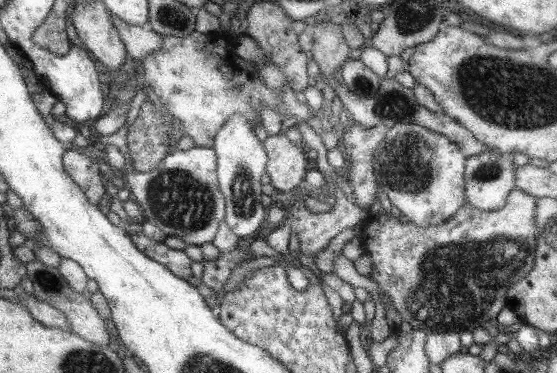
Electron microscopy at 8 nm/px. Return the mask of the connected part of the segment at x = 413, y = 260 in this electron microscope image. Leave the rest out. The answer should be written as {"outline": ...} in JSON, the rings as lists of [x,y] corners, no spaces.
{"outline":[[[520,189],[509,194],[500,210],[486,212],[465,203],[447,221],[436,226],[422,227],[410,221],[400,223],[395,213],[386,215],[376,209],[363,220],[358,240],[362,240],[364,254],[371,258],[373,269],[369,277],[376,281],[383,304],[383,296],[387,294],[390,306],[403,322],[424,335],[434,332],[460,334],[471,332],[484,322],[494,322],[500,310],[509,306],[509,288],[533,268],[537,248],[536,210],[536,198]]]}

